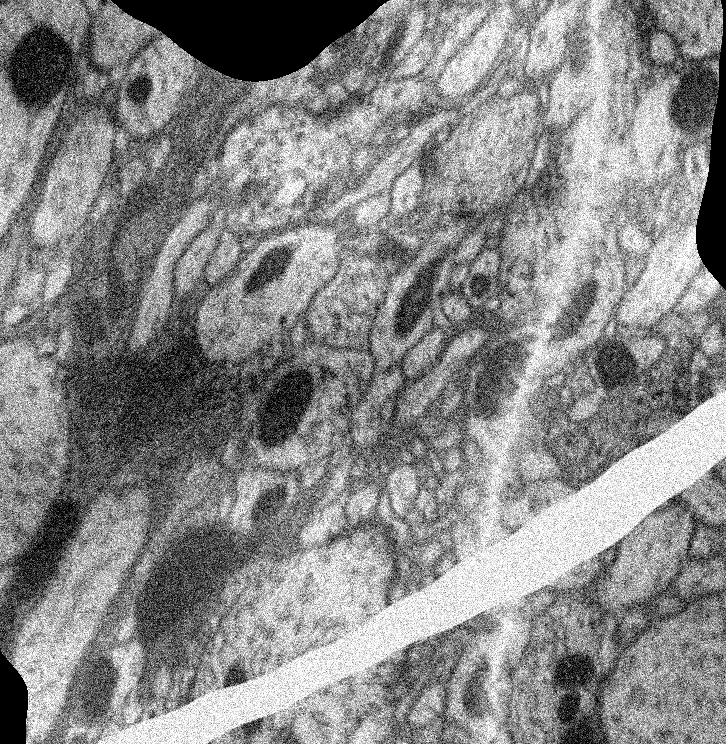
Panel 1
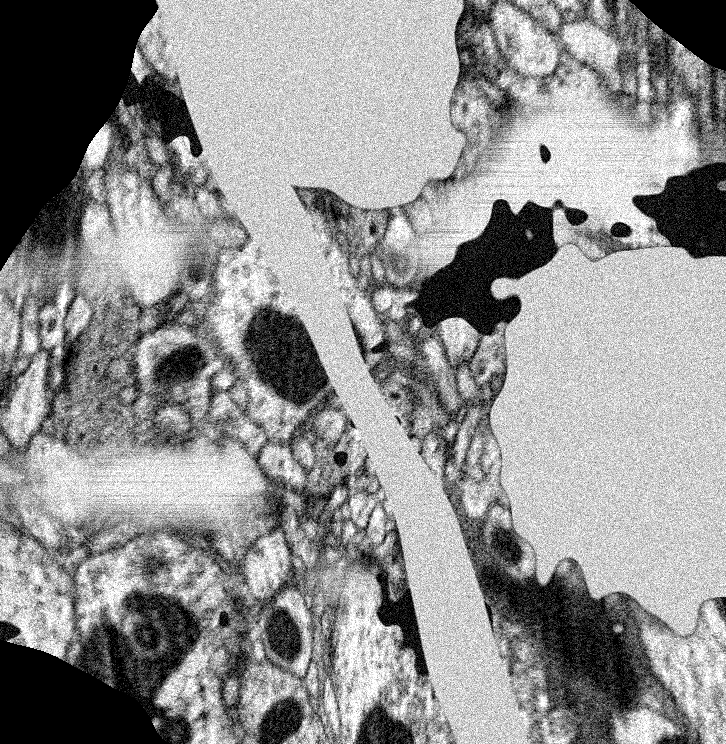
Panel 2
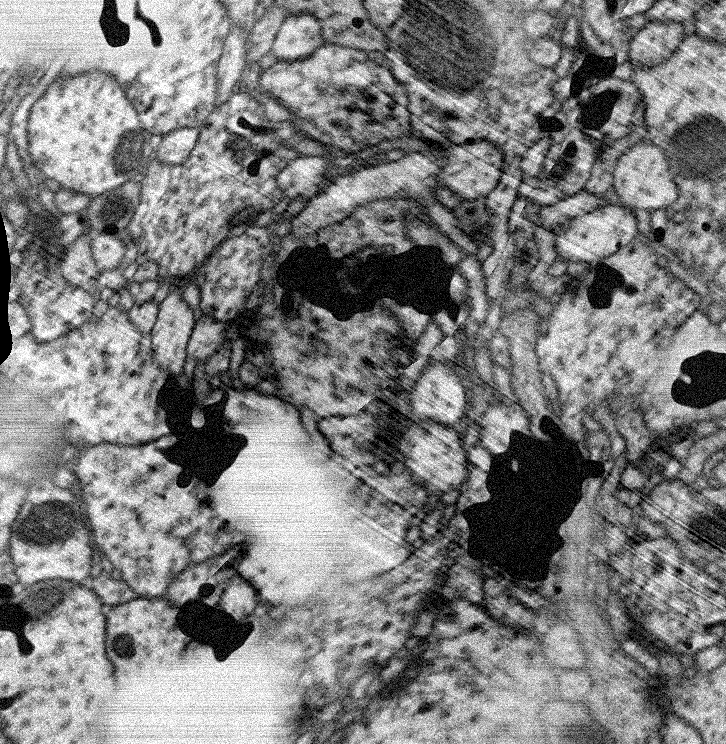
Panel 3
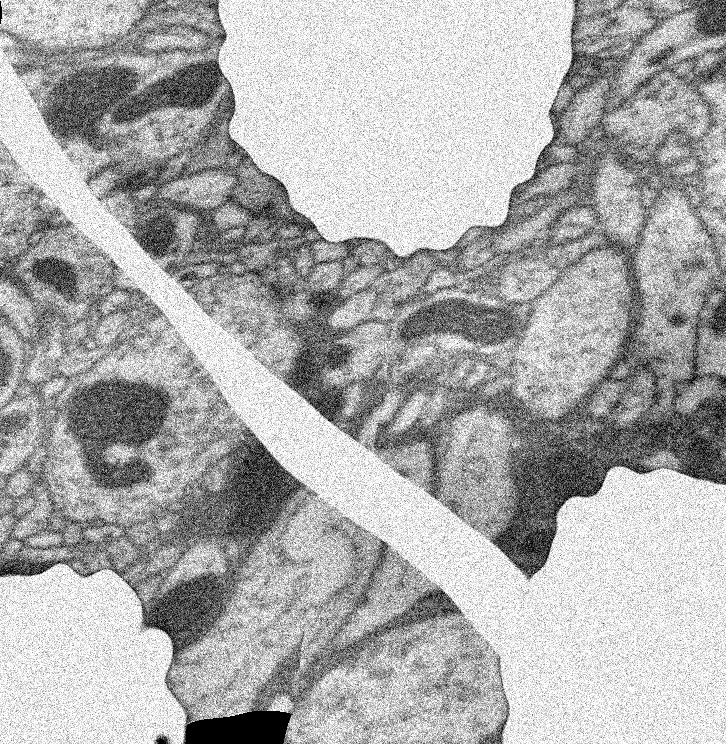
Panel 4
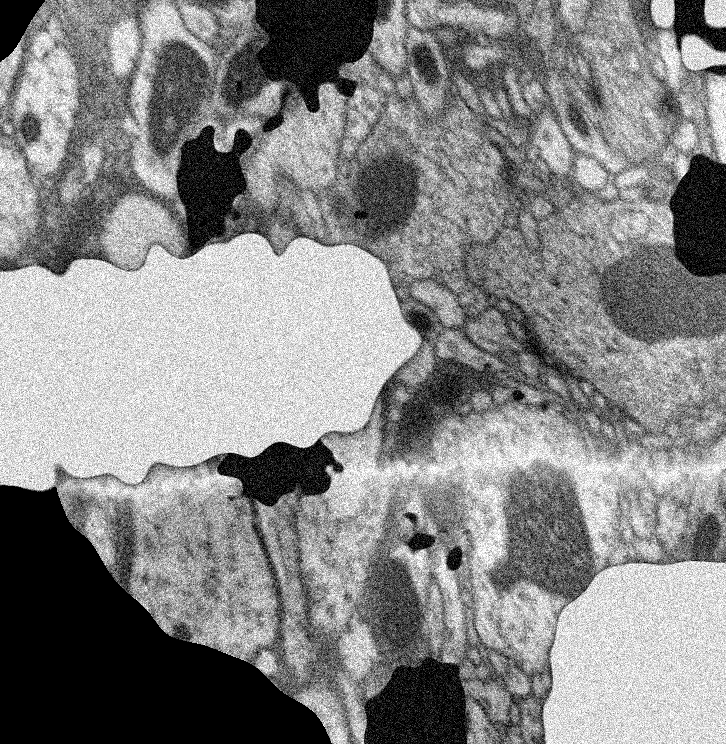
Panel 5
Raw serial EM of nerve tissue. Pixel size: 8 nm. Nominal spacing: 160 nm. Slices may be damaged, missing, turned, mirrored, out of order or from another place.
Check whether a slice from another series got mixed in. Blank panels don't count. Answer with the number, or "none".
3

